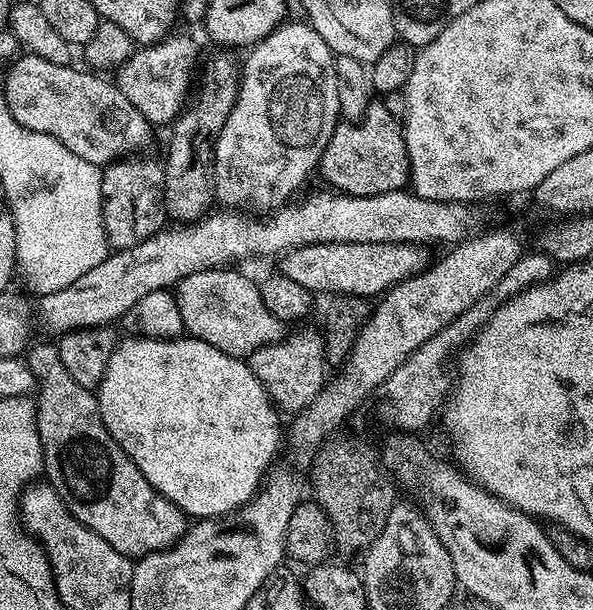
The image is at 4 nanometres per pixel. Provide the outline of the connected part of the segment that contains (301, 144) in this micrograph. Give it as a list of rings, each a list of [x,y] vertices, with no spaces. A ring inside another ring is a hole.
[[[306,21],[284,24],[278,30],[274,30],[267,38],[255,43],[250,47],[247,63],[244,61],[241,66],[241,77],[239,80],[239,92],[235,97],[229,120],[225,120],[225,128],[220,132],[219,138],[215,142],[215,161],[213,163],[213,198],[220,207],[241,208],[237,206],[256,206],[259,210],[270,211],[278,208],[288,201],[287,198],[319,165],[319,158],[325,152],[329,140],[333,136],[335,127],[340,121],[339,101],[337,100],[337,84],[335,78],[336,55],[327,47],[325,40],[321,40],[319,31],[315,30]]]

